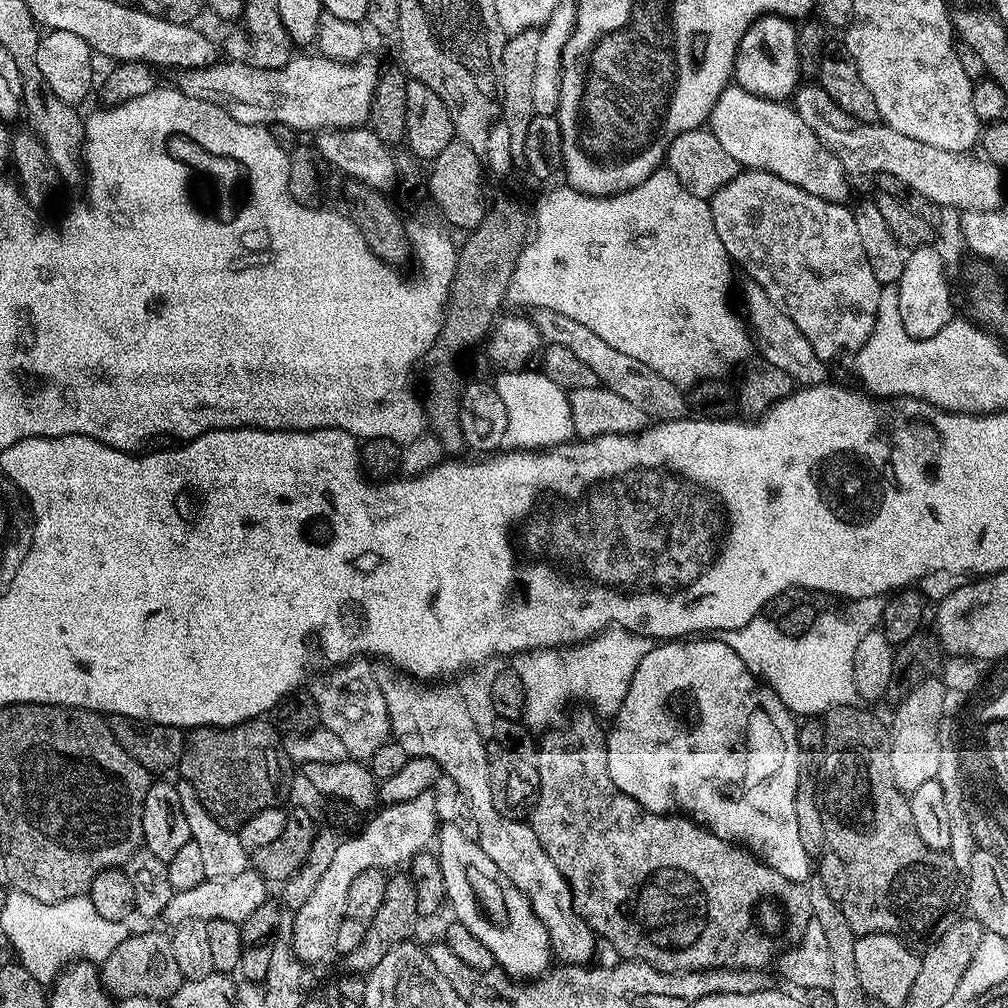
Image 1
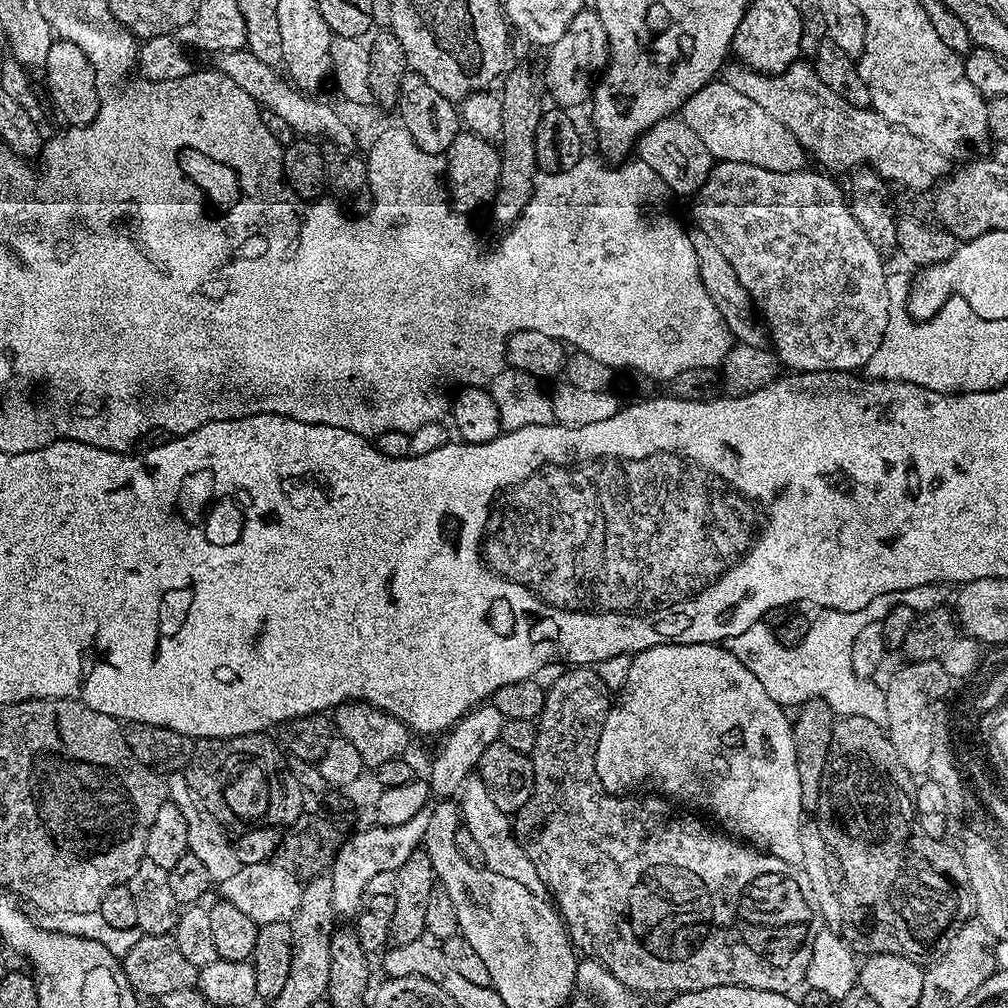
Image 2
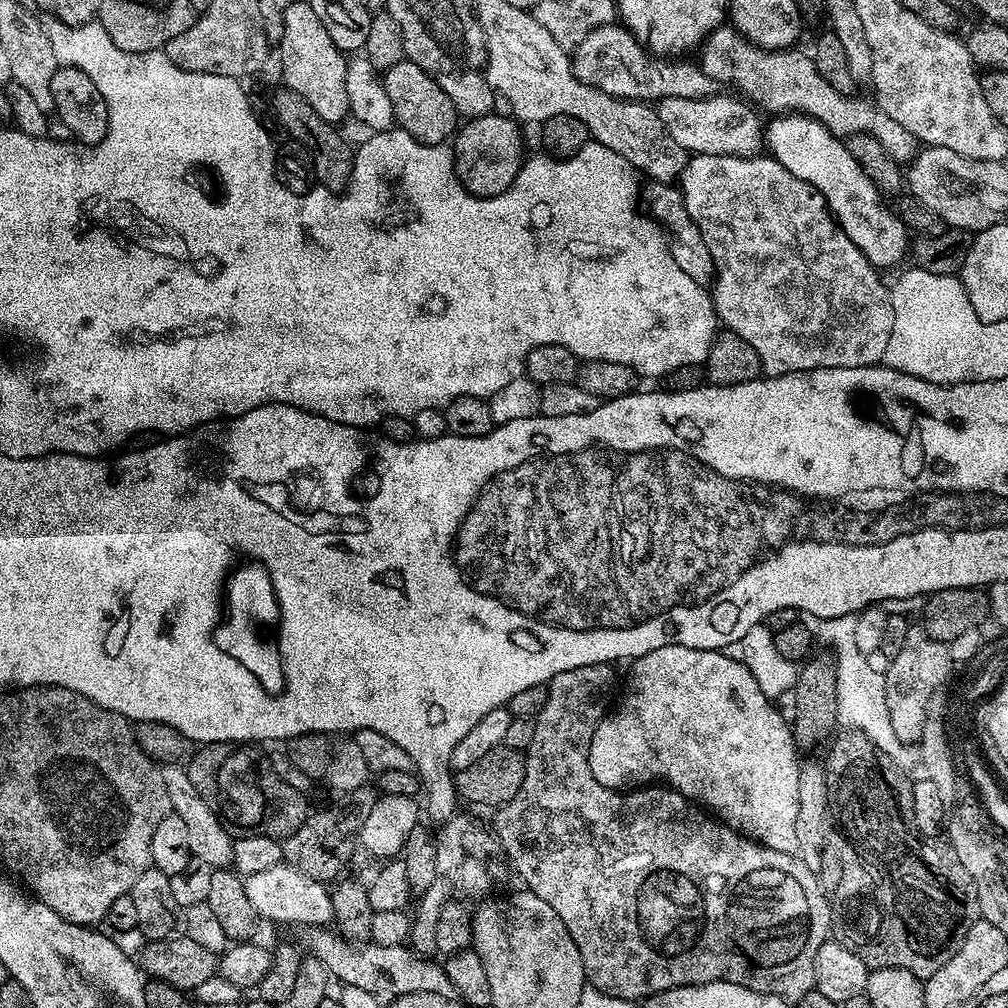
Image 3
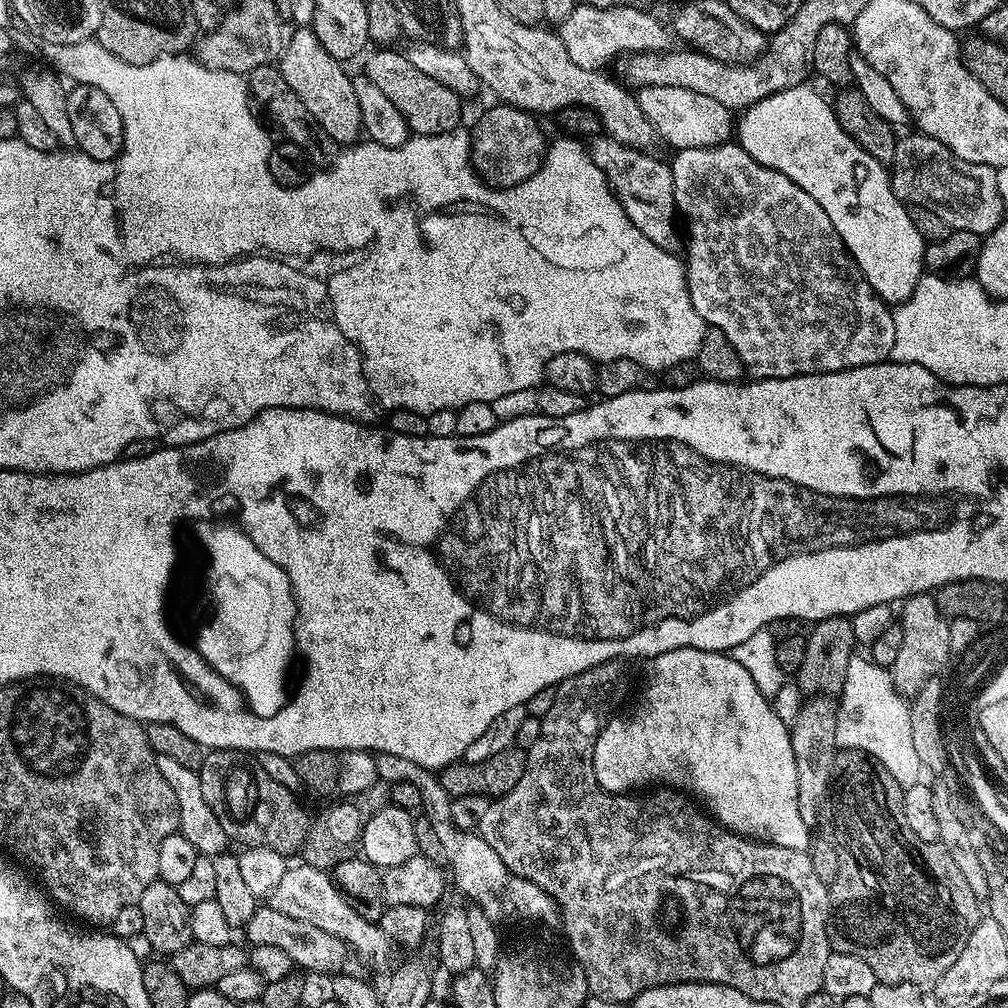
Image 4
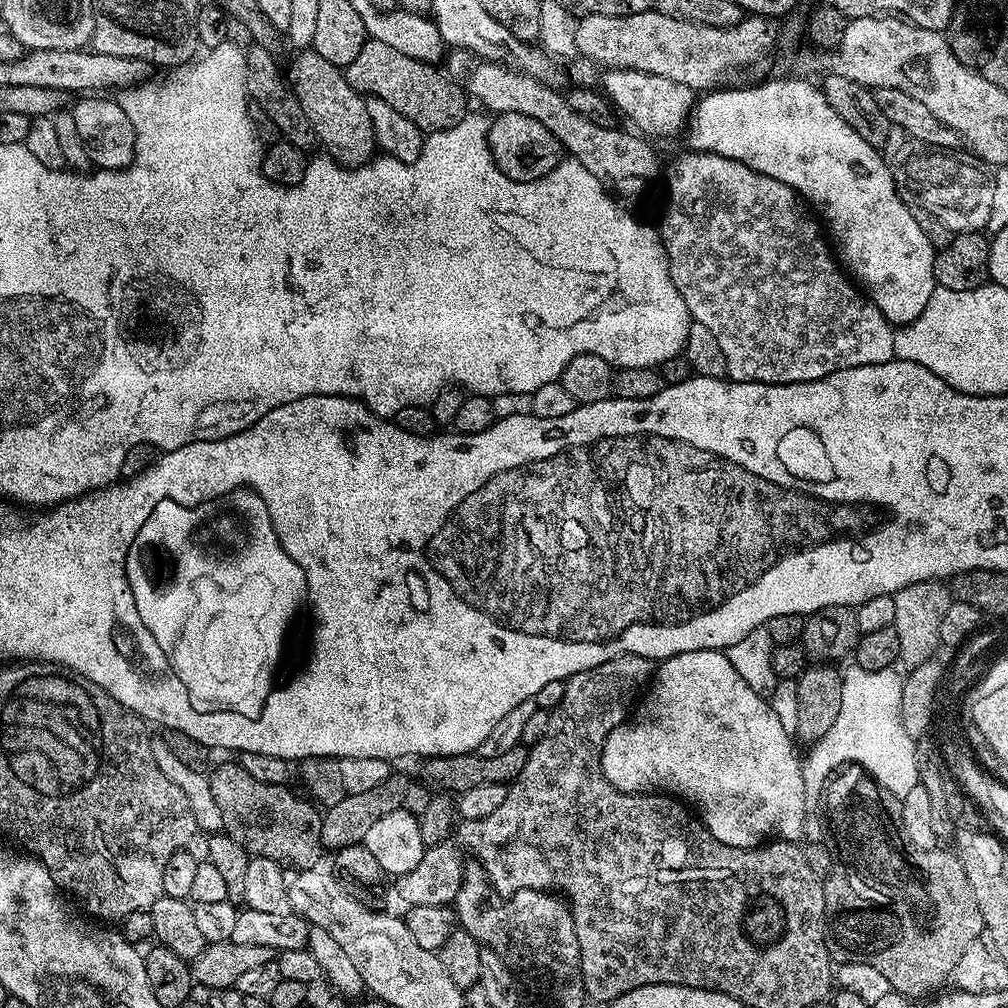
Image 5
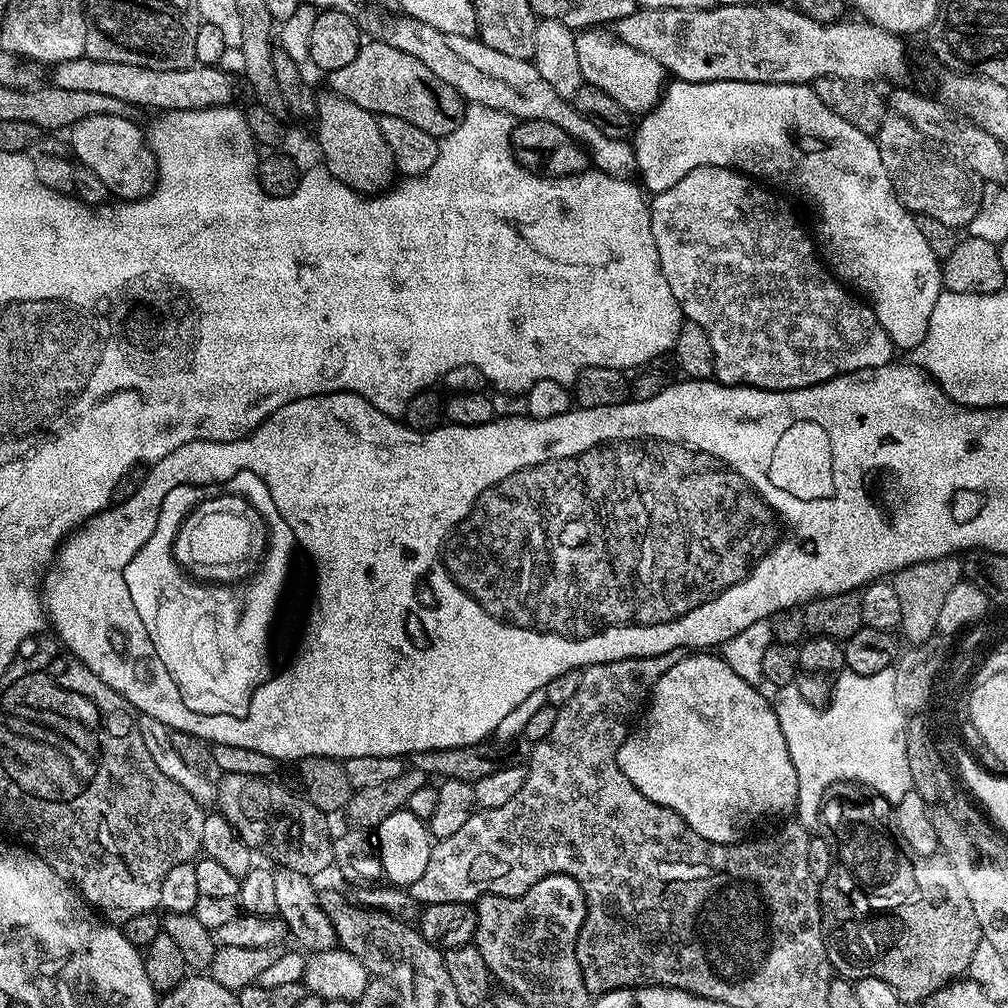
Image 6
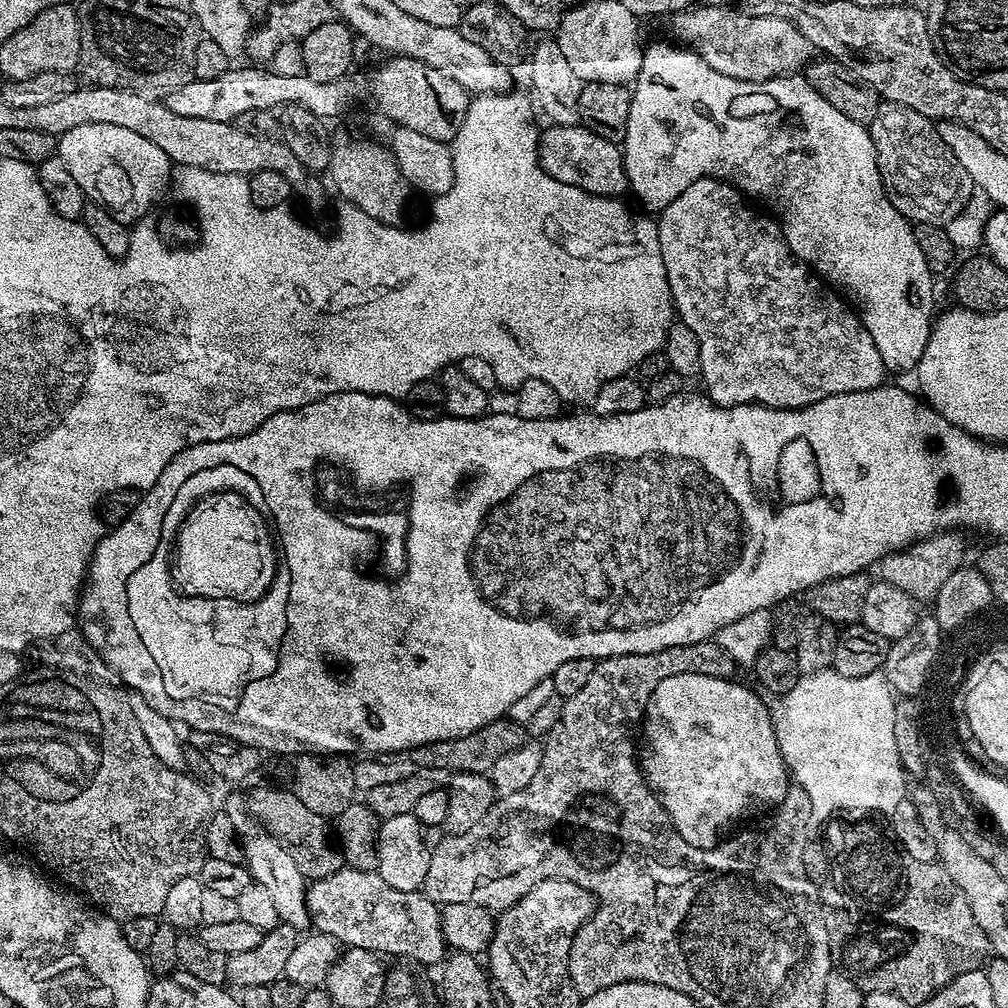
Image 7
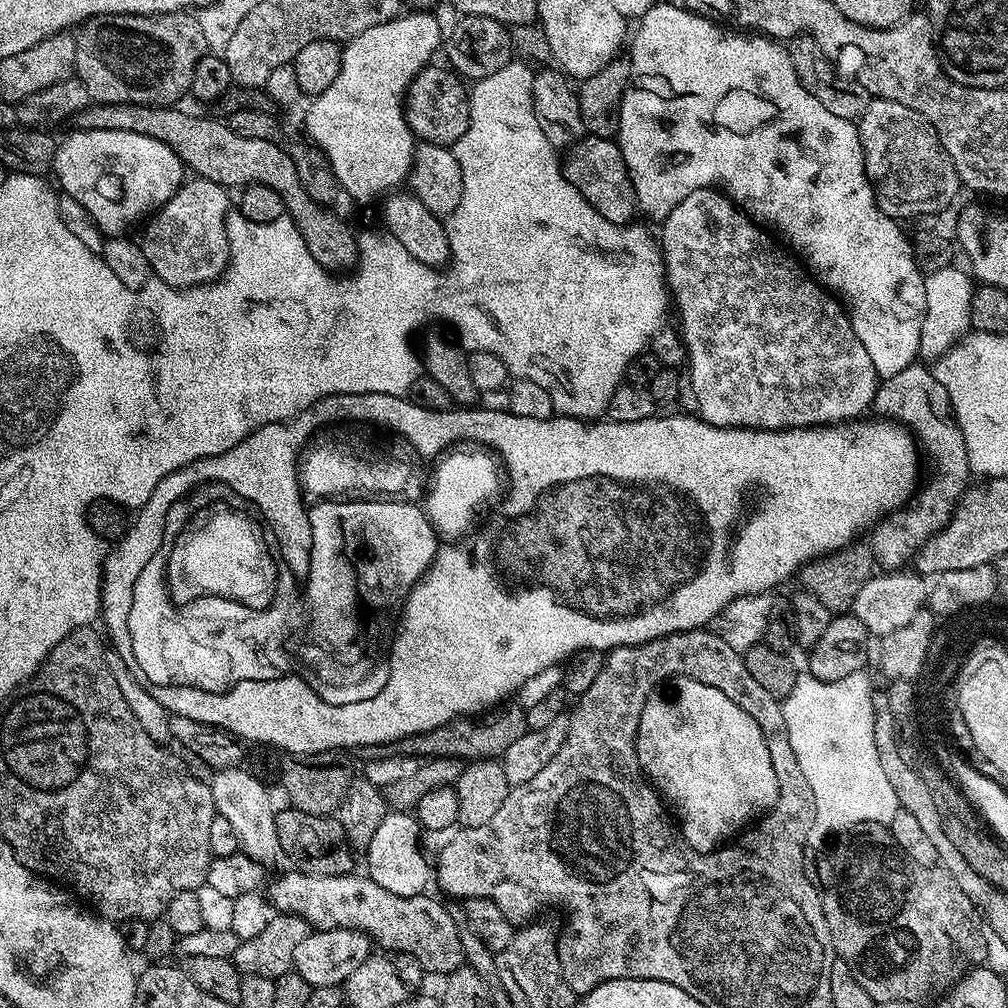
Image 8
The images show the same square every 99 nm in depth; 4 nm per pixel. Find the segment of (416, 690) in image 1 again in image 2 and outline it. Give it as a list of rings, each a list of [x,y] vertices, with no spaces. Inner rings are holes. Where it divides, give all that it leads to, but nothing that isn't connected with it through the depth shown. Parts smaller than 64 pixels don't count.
[[[472,774],[465,780],[464,787],[458,793],[458,809],[463,827],[468,828],[479,843],[485,868],[495,874],[514,878],[532,892],[540,894],[545,891],[544,884],[538,878],[538,870],[534,870],[534,862],[530,862],[526,850],[516,840],[513,821],[505,812],[498,810],[494,802],[490,802],[490,794],[486,794],[486,786],[480,781],[479,775]]]

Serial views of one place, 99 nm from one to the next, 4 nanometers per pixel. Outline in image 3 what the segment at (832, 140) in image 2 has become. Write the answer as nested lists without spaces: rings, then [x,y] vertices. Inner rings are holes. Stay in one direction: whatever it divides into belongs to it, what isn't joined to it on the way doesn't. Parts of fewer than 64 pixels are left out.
[[[721,26],[706,36],[702,47],[699,49],[698,63],[700,69],[706,74],[710,74],[710,78],[716,80],[717,85],[724,86],[729,84],[737,93],[743,94],[757,109],[772,112],[768,114],[799,114],[801,116],[809,116],[818,122],[822,122],[822,126],[826,126],[836,136],[841,138],[851,138],[854,136],[873,136],[878,138],[878,142],[882,142],[882,146],[886,146],[886,150],[897,162],[911,161],[912,157],[918,151],[918,142],[910,134],[910,130],[906,130],[902,126],[898,126],[898,122],[894,122],[894,118],[890,118],[890,114],[886,114],[871,99],[859,100],[859,95],[853,94],[847,96],[838,90],[834,90],[834,86],[830,86],[830,82],[826,82],[826,78],[822,78],[822,74],[818,74],[818,66],[812,60],[811,55],[807,51],[796,52],[797,50],[781,50],[779,52],[771,52],[769,48],[760,48],[757,44],[750,43],[742,35],[742,33],[731,26]]]

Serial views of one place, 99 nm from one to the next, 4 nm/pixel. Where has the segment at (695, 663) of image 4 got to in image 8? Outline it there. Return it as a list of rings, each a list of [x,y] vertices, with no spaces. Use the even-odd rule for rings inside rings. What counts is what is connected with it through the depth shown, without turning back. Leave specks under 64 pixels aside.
[[[678,676],[667,686],[661,687],[650,694],[650,698],[644,703],[642,718],[638,722],[636,753],[638,754],[640,769],[644,771],[648,783],[666,801],[667,807],[674,813],[674,820],[678,825],[678,831],[682,839],[696,852],[715,852],[725,842],[731,841],[728,839],[736,831],[739,833],[745,825],[755,821],[757,817],[776,804],[778,778],[774,774],[774,765],[770,762],[770,754],[766,751],[766,742],[762,739],[762,730],[758,726],[758,722],[754,722],[754,718],[750,718],[750,714],[746,714],[746,710],[742,710],[742,706],[738,706],[738,702],[730,702],[730,698],[726,698],[726,694],[722,694],[722,690],[714,690],[714,686],[706,686],[706,682],[694,682],[685,676]]]

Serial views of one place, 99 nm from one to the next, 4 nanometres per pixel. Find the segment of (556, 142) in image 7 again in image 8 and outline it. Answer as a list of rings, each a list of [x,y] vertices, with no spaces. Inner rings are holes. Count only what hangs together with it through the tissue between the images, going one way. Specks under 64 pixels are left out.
[[[585,135],[563,153],[562,167],[570,186],[578,189],[585,202],[594,206],[594,210],[598,210],[602,218],[615,224],[633,223],[635,216],[632,215],[637,215],[638,212],[636,191],[626,162],[622,158],[622,150],[615,139]]]

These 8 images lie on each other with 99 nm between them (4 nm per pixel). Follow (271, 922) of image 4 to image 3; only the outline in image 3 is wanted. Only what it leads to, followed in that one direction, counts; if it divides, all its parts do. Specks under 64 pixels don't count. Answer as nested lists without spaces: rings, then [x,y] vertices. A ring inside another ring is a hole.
[[[312,926],[304,936],[306,943],[312,947],[311,955],[324,964],[333,981],[341,980],[341,985],[358,987],[379,998],[395,998],[402,994],[425,992],[449,998],[456,996],[454,982],[446,978],[443,967],[436,960],[417,955],[411,947],[378,946],[371,942],[349,942],[339,931],[328,926]]]

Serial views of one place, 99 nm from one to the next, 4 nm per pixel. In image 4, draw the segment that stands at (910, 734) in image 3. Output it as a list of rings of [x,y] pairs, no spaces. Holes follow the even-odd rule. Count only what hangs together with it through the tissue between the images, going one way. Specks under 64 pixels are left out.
[[[927,592],[909,596],[899,605],[898,623],[902,630],[902,647],[890,671],[896,691],[905,698],[911,698],[923,686],[920,679],[941,671],[947,665],[944,663],[947,662],[948,655],[952,652],[951,626],[953,625],[949,617],[940,613],[935,595]]]

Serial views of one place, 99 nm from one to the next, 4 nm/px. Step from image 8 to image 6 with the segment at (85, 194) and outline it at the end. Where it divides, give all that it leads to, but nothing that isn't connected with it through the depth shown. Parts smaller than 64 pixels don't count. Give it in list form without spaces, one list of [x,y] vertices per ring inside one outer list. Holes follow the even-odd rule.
[[[94,114],[90,118],[82,118],[82,122],[73,124],[70,129],[70,151],[79,163],[86,165],[108,187],[109,193],[121,201],[138,200],[142,196],[149,196],[156,187],[156,156],[152,153],[149,137],[135,124],[128,120],[127,115]]]

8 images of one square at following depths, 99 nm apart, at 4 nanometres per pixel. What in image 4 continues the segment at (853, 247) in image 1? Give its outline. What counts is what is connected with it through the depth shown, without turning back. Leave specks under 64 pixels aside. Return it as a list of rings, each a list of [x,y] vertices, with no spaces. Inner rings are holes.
[[[736,142],[716,144],[713,148],[681,148],[673,156],[676,157],[671,157],[670,163],[676,187],[676,203],[679,215],[686,225],[686,277],[690,302],[705,325],[722,330],[722,334],[726,334],[726,342],[734,346],[749,377],[756,380],[773,380],[819,372],[841,372],[847,368],[882,364],[891,357],[894,346],[893,309],[876,295],[870,282],[866,282],[866,278],[860,273],[860,267],[849,256],[842,238],[838,238],[834,222],[830,222],[826,210],[822,210],[822,206],[818,206],[818,202],[814,202],[814,198],[810,198],[810,194],[806,194],[802,186],[790,182],[786,174],[778,174],[778,170],[763,168]]]

